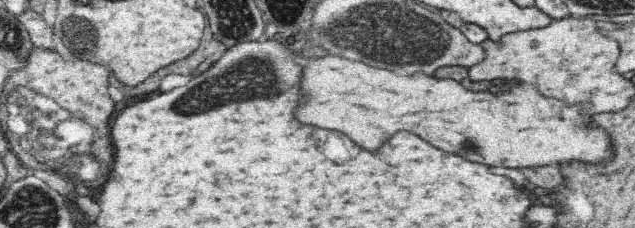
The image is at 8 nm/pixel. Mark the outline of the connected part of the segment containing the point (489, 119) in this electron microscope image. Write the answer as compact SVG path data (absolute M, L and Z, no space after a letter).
M322 57L312 59L308 63L308 75L304 75L304 87L308 87L308 103L304 103L304 111L300 111L300 119L304 123L312 123L322 129L336 129L348 135L354 143L366 149L382 147L394 133L412 131L428 143L436 143L436 147L444 151L456 151L466 159L476 163L492 163L494 167L513 167L523 170L529 167L551 166L552 163L608 163L615 161L616 143L610 135L600 127L586 125L590 119L580 115L580 111L572 107L562 107L560 111L552 111L552 117L538 117L538 105L534 103L536 89L530 85L511 88L508 95L490 95L490 93L470 91L455 79L444 77L438 79L434 75L426 75L426 85L422 72L413 75L396 75L388 69L370 67L366 63L342 59L342 57Z

